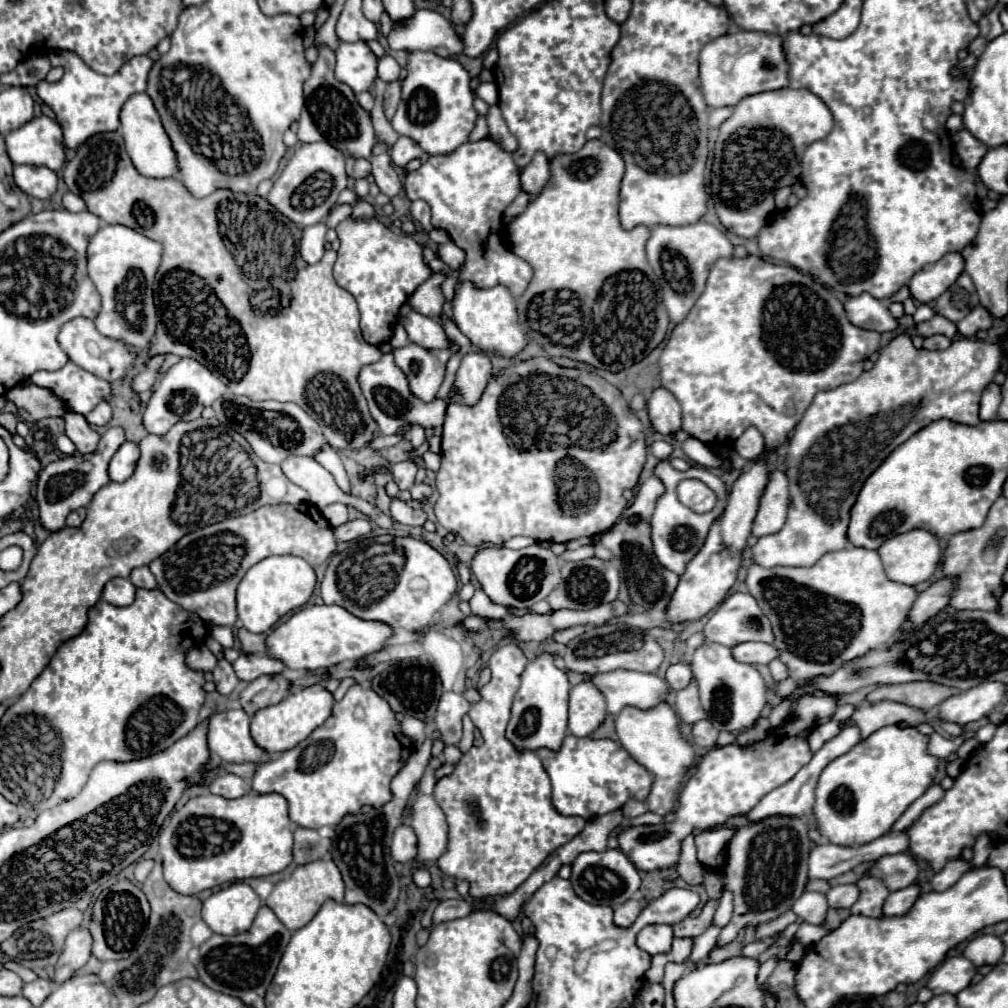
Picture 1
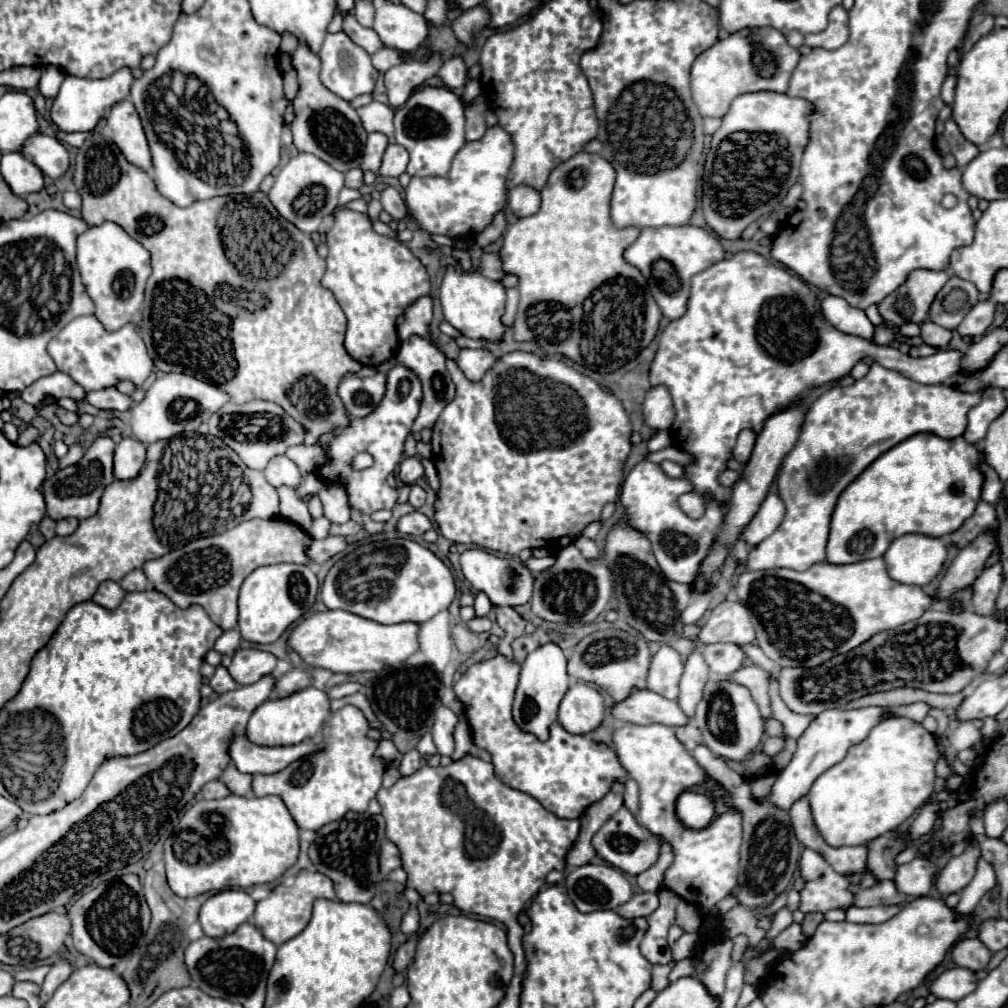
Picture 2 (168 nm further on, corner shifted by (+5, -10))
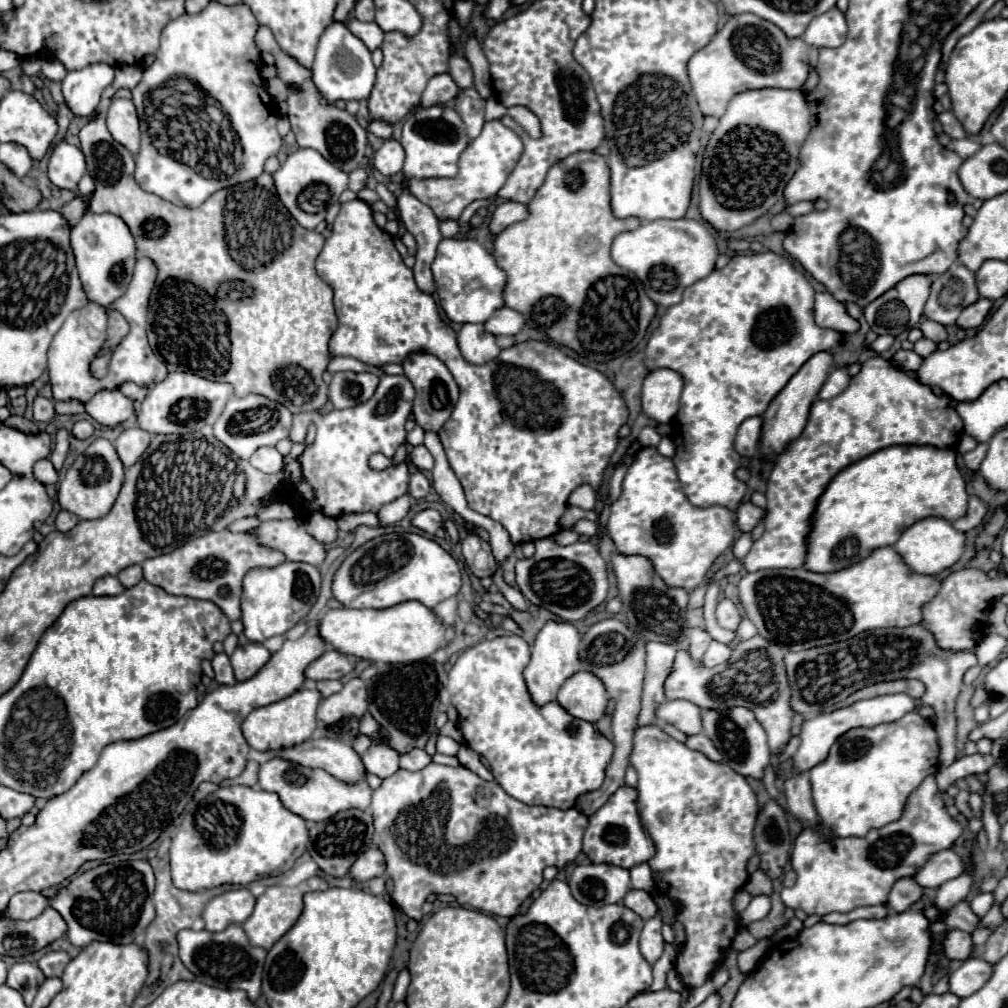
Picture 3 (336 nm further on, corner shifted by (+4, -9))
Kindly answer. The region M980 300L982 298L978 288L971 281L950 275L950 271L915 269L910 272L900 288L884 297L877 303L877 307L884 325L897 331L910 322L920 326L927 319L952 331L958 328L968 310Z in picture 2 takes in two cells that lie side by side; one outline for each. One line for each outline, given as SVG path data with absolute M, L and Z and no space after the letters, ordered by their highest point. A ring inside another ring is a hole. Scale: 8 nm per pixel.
M915 269L896 292L877 303L884 325L899 330L910 322L921 325L928 319L933 298L948 281L950 271Z
M950 275L936 298L933 298L928 319L945 329L956 330L968 310L980 300L982 298L976 285L964 278Z

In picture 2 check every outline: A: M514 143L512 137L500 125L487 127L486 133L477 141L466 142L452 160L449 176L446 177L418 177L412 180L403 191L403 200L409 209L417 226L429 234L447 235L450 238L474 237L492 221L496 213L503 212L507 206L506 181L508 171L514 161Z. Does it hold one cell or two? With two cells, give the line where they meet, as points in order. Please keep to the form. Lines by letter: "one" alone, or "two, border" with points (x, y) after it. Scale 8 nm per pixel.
A: one

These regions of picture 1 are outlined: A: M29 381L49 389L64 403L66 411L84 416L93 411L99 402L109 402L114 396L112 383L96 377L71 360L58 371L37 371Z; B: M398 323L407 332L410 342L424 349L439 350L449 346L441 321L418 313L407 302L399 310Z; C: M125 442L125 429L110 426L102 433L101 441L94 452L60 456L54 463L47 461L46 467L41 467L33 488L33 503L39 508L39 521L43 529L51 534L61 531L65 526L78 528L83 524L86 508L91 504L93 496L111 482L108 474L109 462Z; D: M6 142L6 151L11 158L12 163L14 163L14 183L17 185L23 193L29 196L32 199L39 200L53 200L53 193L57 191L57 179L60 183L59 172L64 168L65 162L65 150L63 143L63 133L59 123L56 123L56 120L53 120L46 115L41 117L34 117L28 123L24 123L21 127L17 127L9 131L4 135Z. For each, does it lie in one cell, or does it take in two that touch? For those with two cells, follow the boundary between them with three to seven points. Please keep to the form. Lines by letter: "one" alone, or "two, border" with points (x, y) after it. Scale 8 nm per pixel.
A: one
B: one
C: two, border (85, 508), (80, 506), (73, 510), (65, 519), (66, 525)
D: two, border (14, 166), (17, 164), (41, 165), (47, 166), (58, 173)

